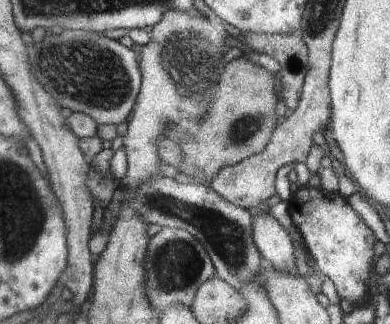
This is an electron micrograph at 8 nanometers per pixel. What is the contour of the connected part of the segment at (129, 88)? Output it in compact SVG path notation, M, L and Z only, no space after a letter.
M84 29L39 34L30 39L29 43L29 55L35 75L45 86L45 89L50 92L51 96L59 100L62 108L70 108L70 110L74 110L74 113L89 114L99 124L117 125L130 120L130 116L134 114L144 83L140 48L136 45L124 46L119 39L104 36L103 33L98 31L85 31Z

